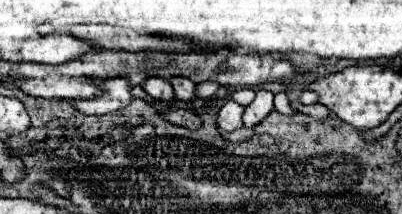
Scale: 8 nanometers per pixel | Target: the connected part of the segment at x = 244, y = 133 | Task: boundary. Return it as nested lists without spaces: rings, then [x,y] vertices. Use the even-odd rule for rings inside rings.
[[[242,126],[233,132],[226,132],[219,129],[219,133],[228,141],[232,141],[233,143],[241,143],[242,141],[246,141],[246,139],[250,139],[250,137],[254,135],[254,130],[252,128]]]

